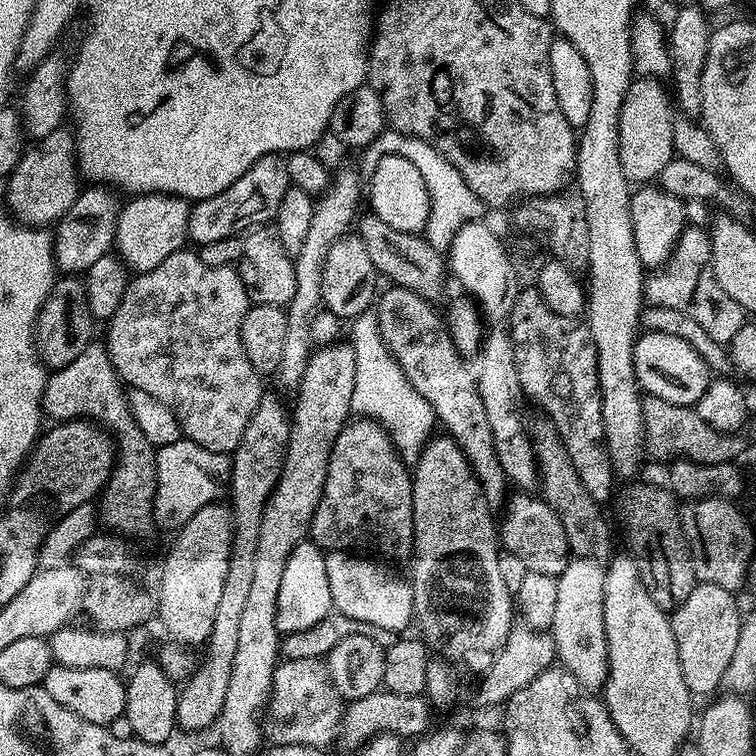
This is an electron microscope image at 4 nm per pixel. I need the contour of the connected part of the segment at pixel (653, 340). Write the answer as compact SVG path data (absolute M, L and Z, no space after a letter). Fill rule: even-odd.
M644 330L637 335L634 346L634 370L636 381L647 395L657 396L666 402L695 406L706 394L714 376L708 364L690 346L690 342L682 342L682 338L674 338L674 334L662 334Z

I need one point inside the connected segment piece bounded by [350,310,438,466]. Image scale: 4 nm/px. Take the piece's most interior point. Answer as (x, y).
(381, 392)

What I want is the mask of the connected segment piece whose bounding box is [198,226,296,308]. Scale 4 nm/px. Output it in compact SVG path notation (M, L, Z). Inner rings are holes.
M257 226L230 238L222 238L222 242L199 245L198 255L202 262L206 262L206 266L231 264L242 278L244 289L252 304L284 308L290 298L294 298L294 260L271 227Z

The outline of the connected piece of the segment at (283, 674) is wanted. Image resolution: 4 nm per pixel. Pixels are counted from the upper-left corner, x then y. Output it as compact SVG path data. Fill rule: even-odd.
M321 658L281 659L274 670L272 692L268 695L268 707L262 717L264 734L269 745L301 744L327 749L328 743L337 739L340 721L344 718L345 701L332 685L327 663Z

